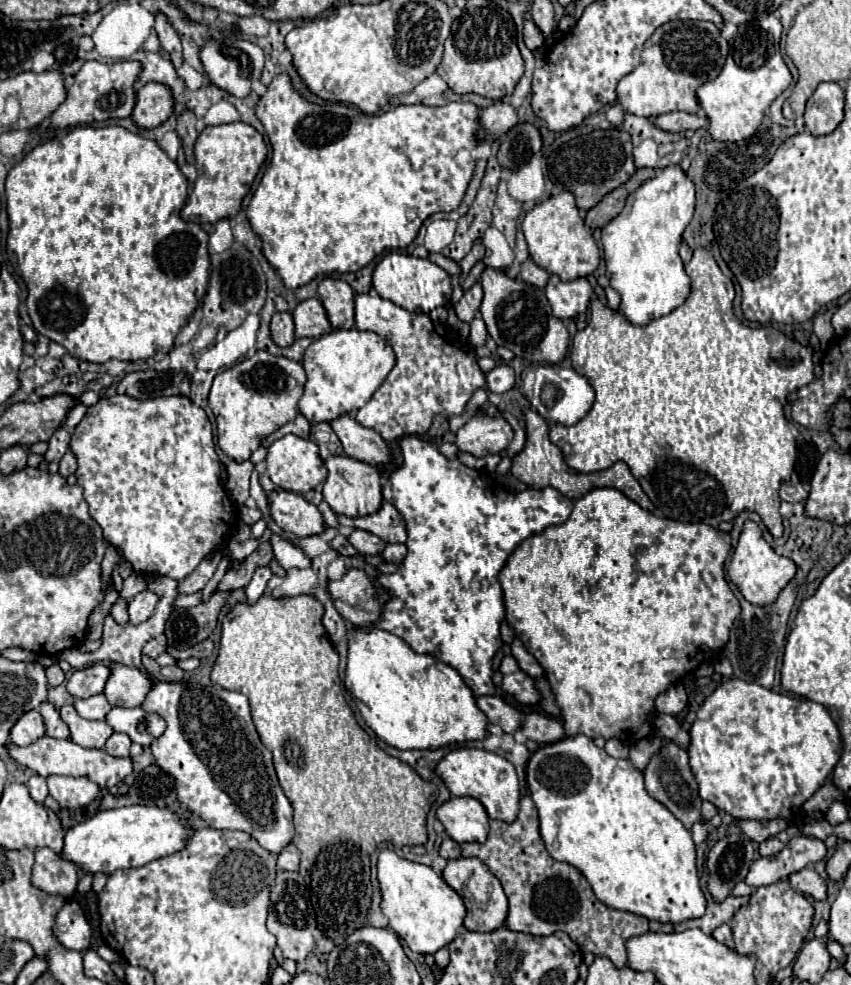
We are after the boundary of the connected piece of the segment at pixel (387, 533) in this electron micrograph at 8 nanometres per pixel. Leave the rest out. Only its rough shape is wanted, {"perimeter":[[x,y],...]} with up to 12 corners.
{"perimeter":[[390,502],[376,514],[338,516],[342,526],[372,532],[386,544],[406,542],[406,524]]}

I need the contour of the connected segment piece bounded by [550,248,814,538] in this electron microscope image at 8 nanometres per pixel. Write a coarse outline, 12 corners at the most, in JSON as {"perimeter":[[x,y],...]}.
{"perimeter":[[706,248],[634,326],[598,298],[596,400],[550,440],[656,514],[784,532],[814,348],[748,328]]}

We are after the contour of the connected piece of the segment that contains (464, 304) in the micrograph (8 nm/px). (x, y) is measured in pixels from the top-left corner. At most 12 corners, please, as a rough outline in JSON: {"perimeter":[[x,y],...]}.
{"perimeter":[[476,282],[456,304],[456,316],[470,324],[482,302],[482,286]]}

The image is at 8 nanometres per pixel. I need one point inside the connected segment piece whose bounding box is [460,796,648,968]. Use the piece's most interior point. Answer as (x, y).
(545, 896)

